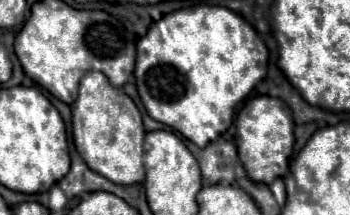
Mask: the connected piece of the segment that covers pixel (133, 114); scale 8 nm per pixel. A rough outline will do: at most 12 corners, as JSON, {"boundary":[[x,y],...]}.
{"boundary":[[102,72],[72,104],[74,144],[116,184],[144,182],[142,116]]}

